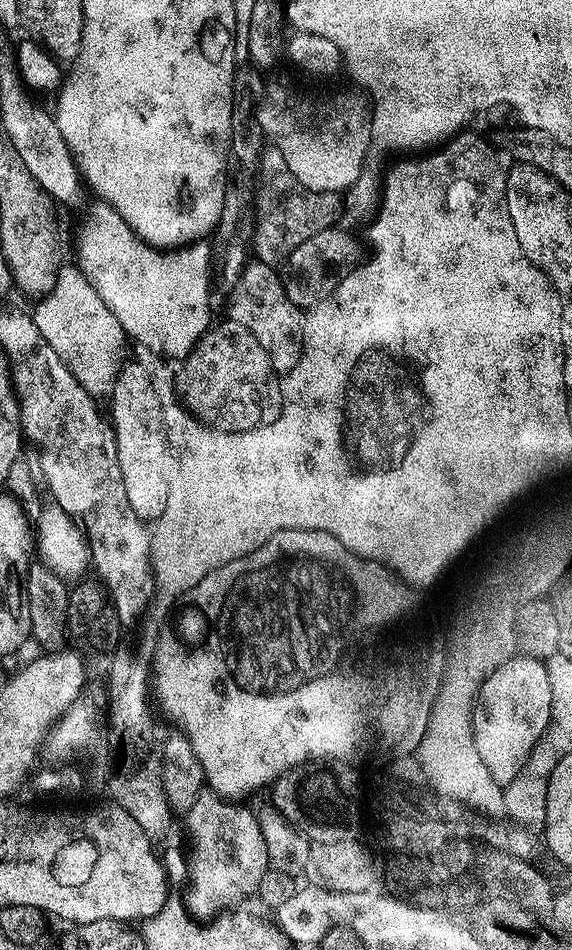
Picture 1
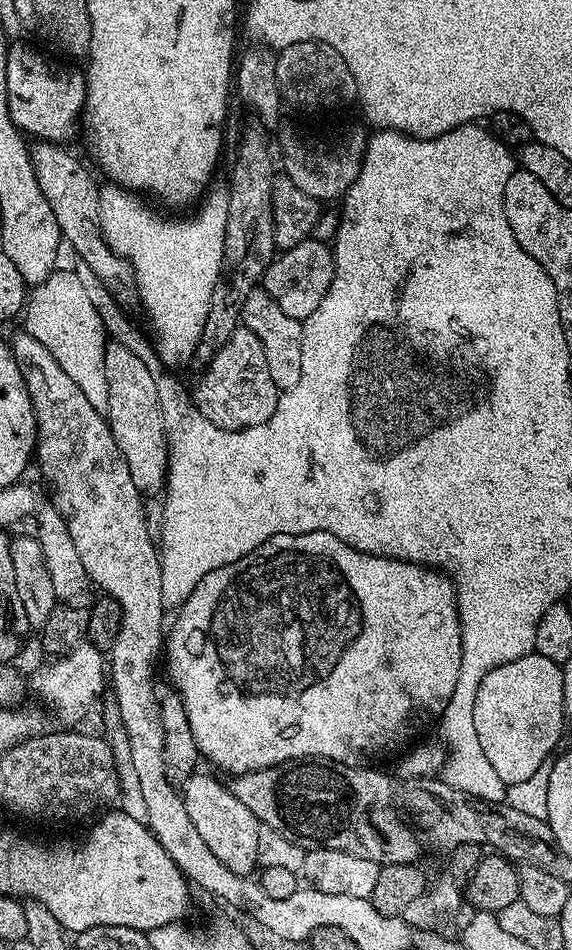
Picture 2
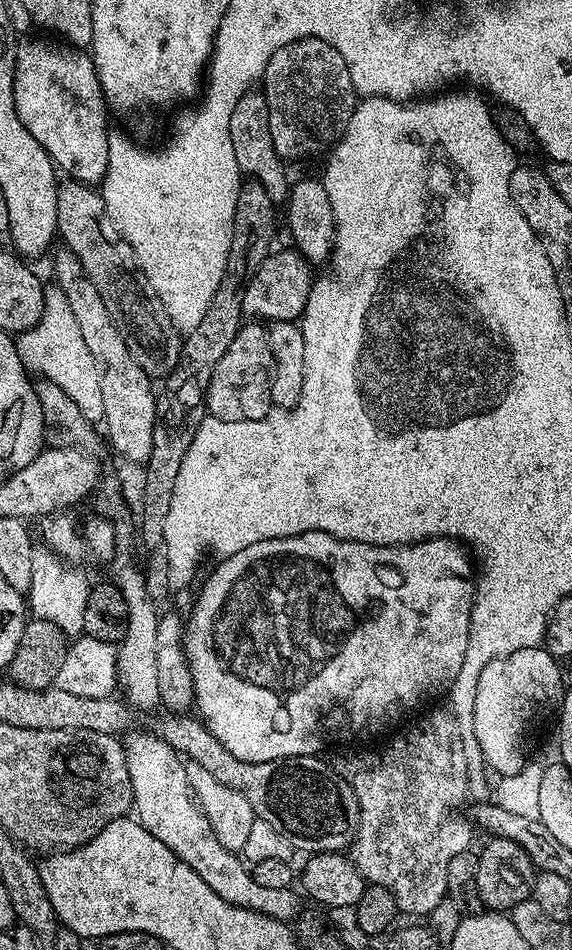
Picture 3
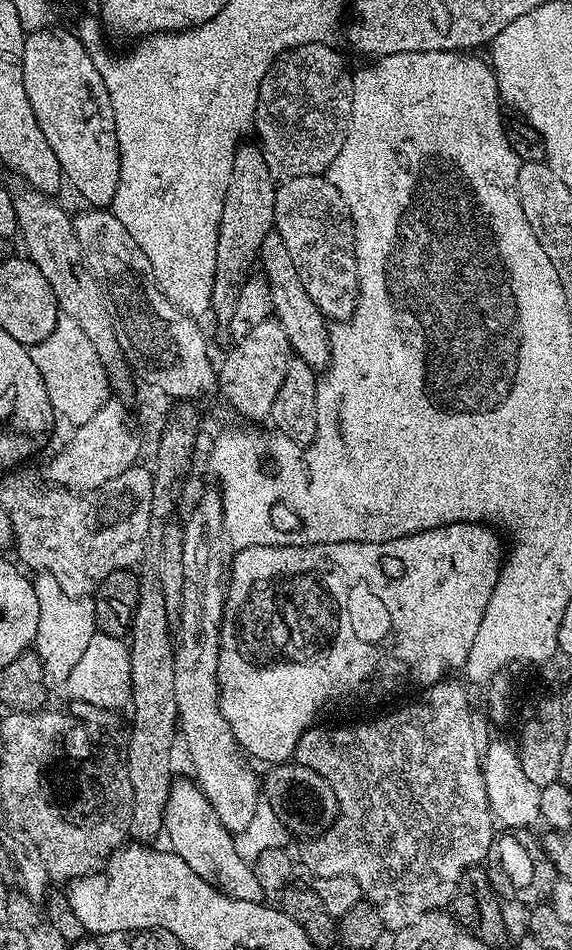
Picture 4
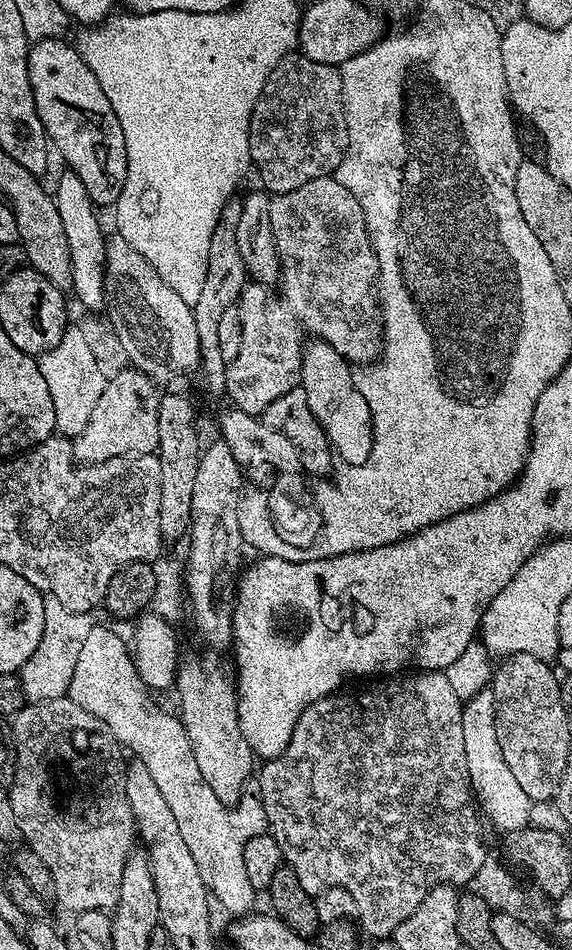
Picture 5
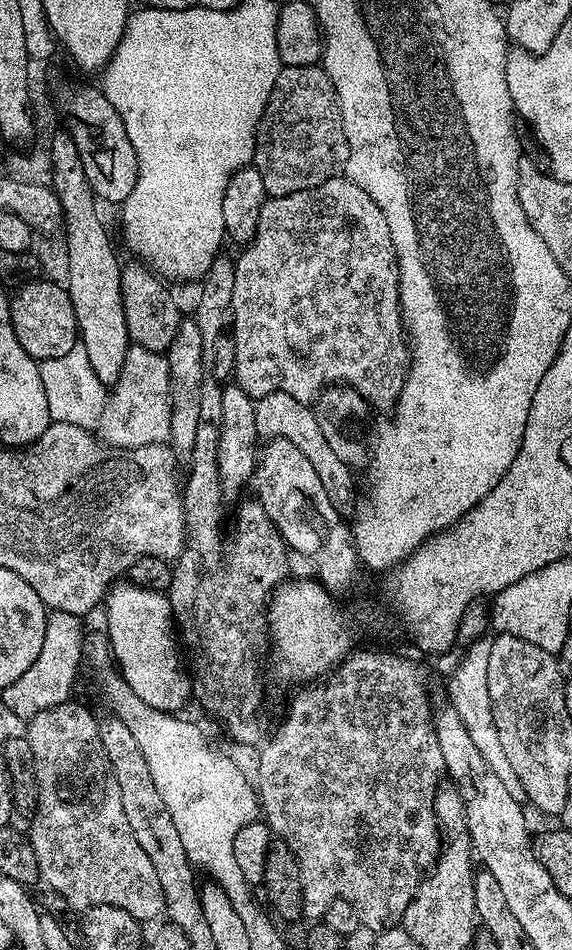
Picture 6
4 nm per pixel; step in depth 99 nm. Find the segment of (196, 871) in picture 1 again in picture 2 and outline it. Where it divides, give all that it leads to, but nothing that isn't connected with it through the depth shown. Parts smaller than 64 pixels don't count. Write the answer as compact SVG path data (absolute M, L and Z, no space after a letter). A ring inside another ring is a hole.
M189 775L182 784L186 814L190 814L194 830L198 830L202 842L210 846L214 858L218 858L218 862L222 862L222 866L229 868L235 876L247 876L253 871L251 868L257 867L260 820L254 814L250 814L250 809L242 806L238 798L234 798L227 783L219 784L212 776L198 775Z

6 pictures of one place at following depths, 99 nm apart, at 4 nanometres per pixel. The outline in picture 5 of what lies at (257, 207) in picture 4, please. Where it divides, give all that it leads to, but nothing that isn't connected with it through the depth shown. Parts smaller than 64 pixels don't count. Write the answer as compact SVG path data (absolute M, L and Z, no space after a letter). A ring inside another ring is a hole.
M233 198L228 201L228 205L222 210L218 226L214 226L214 234L210 238L210 258L208 259L208 269L206 270L206 283L202 285L202 295L198 302L192 305L194 314L194 326L198 326L198 350L200 351L199 375L204 375L204 384L212 392L218 394L224 392L226 386L226 370L228 361L222 358L218 339L218 326L220 325L222 314L226 310L236 308L245 284L249 283L250 277L246 270L246 262L242 262L242 253L238 250L238 238L236 237L236 227L240 217L240 200Z

